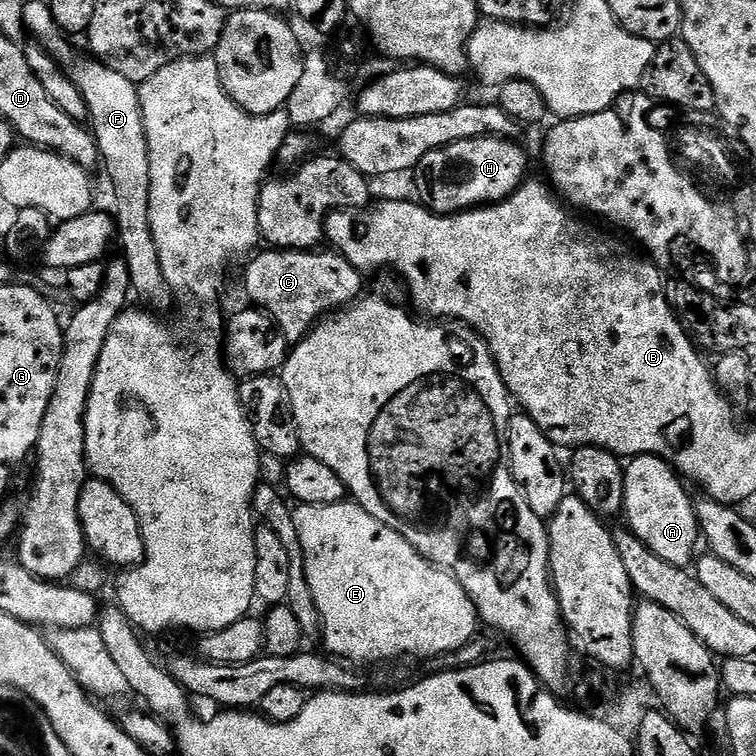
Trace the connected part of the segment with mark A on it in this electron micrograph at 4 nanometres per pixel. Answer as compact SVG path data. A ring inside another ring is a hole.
M633 456L627 461L624 469L624 510L623 515L628 516L627 527L635 536L658 558L670 562L670 566L688 568L697 559L696 547L701 547L700 523L696 517L696 505L693 497L688 497L685 481L681 479L675 468L657 456Z

